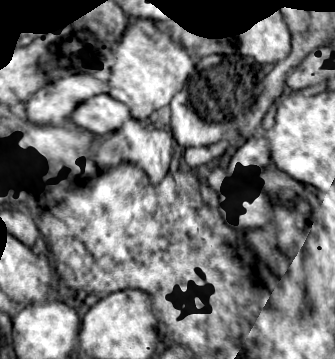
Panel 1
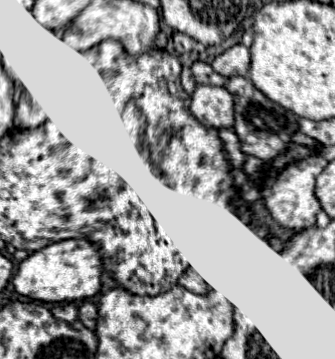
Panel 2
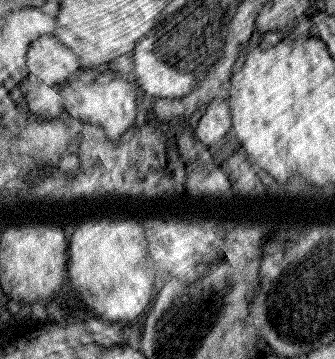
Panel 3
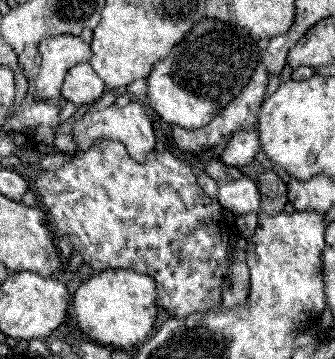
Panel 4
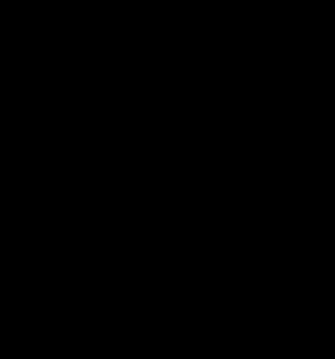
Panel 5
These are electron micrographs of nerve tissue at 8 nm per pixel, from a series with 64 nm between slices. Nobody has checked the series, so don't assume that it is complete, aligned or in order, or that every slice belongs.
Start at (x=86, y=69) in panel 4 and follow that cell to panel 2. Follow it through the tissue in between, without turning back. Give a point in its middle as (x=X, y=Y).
(x=59, y=5)

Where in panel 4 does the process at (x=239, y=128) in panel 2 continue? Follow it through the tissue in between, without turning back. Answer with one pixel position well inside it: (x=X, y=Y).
(x=274, y=193)

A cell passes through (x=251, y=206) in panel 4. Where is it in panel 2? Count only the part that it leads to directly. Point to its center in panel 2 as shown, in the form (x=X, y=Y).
(x=211, y=103)

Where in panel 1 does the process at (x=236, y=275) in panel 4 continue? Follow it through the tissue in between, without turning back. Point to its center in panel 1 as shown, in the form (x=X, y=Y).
(x=291, y=294)

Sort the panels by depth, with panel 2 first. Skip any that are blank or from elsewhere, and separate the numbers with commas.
2, 1, 3, 4

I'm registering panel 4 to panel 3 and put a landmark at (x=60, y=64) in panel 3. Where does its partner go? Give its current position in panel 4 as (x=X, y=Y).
(x=89, y=87)

